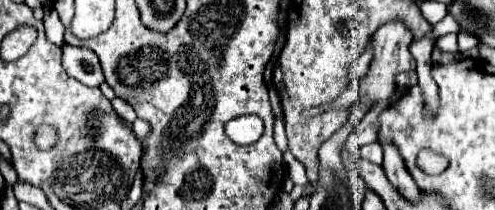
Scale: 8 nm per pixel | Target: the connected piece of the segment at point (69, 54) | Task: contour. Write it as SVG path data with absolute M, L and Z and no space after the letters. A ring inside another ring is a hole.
M63 44L63 68L71 78L87 86L101 86L103 82L99 58L89 48Z

